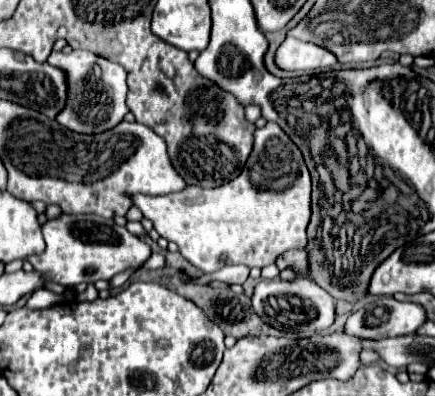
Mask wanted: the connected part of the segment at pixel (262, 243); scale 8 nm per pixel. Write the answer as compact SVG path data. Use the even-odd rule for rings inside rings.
M268 122L254 132L254 150L242 174L232 182L210 190L188 186L176 194L132 194L130 198L162 238L176 242L192 266L210 274L226 264L264 268L286 250L306 248L310 192L310 172L298 146L276 122Z

